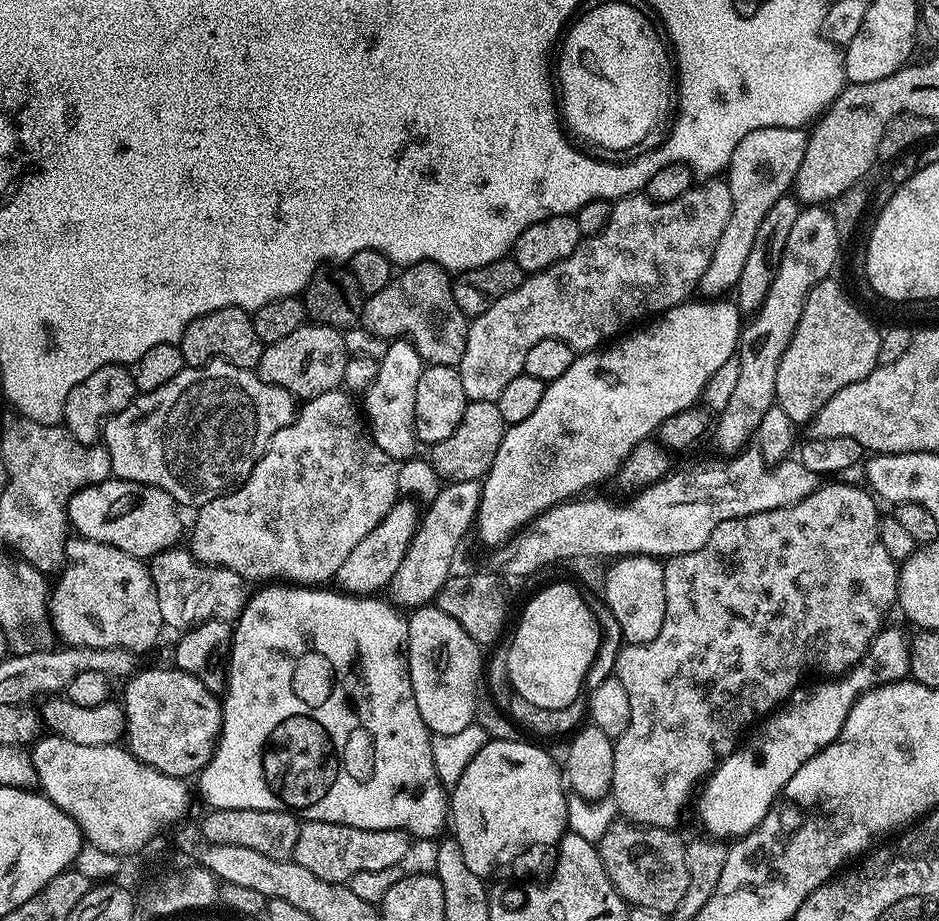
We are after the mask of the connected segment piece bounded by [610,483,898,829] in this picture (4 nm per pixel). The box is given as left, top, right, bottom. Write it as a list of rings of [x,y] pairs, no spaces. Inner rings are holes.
[[[825,483],[817,492],[810,494],[810,498],[802,498],[802,502],[794,506],[722,522],[714,534],[710,534],[706,546],[690,554],[671,557],[664,564],[666,618],[662,622],[662,630],[658,630],[658,638],[645,644],[624,644],[616,656],[614,668],[614,674],[626,690],[626,698],[630,698],[630,726],[626,726],[624,733],[614,741],[614,774],[610,793],[616,803],[617,813],[625,821],[645,828],[675,829],[684,807],[692,800],[692,791],[696,787],[697,791],[707,781],[718,761],[737,747],[736,739],[756,719],[759,721],[777,711],[801,687],[800,679],[807,672],[816,676],[812,678],[840,678],[866,655],[872,639],[885,627],[884,615],[897,603],[898,564],[890,558],[890,554],[886,554],[886,546],[882,546],[880,541],[881,513],[876,512],[877,501],[871,491],[861,488],[855,488],[852,484]]]

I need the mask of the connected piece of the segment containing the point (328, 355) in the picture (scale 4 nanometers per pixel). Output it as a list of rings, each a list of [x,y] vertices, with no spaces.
[[[306,322],[294,330],[294,334],[273,344],[266,344],[254,371],[262,382],[278,386],[297,401],[303,402],[318,398],[318,394],[337,391],[343,385],[346,362],[349,359],[341,329]]]

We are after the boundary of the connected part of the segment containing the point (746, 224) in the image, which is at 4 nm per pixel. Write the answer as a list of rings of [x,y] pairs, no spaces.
[[[763,128],[746,134],[746,138],[734,146],[734,154],[726,169],[726,183],[732,199],[730,222],[726,222],[726,230],[722,230],[718,246],[714,246],[712,261],[698,283],[699,291],[704,291],[705,297],[720,298],[735,289],[738,278],[742,278],[742,269],[746,267],[746,258],[754,246],[762,218],[770,211],[770,206],[774,206],[778,198],[789,195],[795,185],[805,143],[805,137],[800,136],[797,129]]]

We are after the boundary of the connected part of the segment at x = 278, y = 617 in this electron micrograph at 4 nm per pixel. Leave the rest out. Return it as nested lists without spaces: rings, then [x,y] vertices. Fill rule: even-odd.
[[[260,586],[260,587],[257,587],[257,588],[260,588],[260,589],[258,589],[258,590],[257,590],[257,592],[256,592],[256,589],[255,589],[255,591],[253,591],[253,592],[252,592],[252,593],[251,593],[251,595],[249,595],[249,598],[248,598],[248,602],[247,602],[247,604],[245,604],[245,606],[244,606],[244,612],[243,612],[243,614],[241,614],[241,615],[240,615],[240,618],[239,618],[239,620],[237,620],[237,621],[235,621],[235,624],[234,624],[234,627],[233,627],[233,630],[232,630],[232,653],[230,653],[230,655],[229,655],[229,656],[228,656],[228,667],[227,667],[227,669],[226,669],[226,691],[225,691],[225,692],[224,692],[224,693],[223,693],[223,696],[222,696],[222,711],[223,711],[223,713],[224,713],[224,726],[223,726],[223,728],[221,728],[221,729],[220,729],[220,739],[219,739],[219,741],[218,741],[218,743],[217,743],[217,745],[216,745],[216,753],[215,753],[215,754],[214,754],[214,755],[213,755],[213,756],[212,756],[212,761],[211,761],[211,762],[209,762],[209,764],[208,764],[208,765],[206,765],[206,767],[204,767],[204,768],[203,768],[203,770],[201,770],[201,772],[199,772],[199,774],[198,774],[198,781],[199,781],[199,780],[200,780],[200,792],[201,792],[201,794],[202,794],[202,795],[204,795],[204,800],[205,800],[205,802],[206,802],[206,803],[208,803],[208,804],[209,804],[209,805],[208,805],[208,806],[207,806],[207,807],[208,807],[208,808],[209,808],[209,809],[212,809],[212,810],[215,810],[215,809],[218,809],[218,808],[229,808],[229,809],[230,809],[230,810],[238,810],[238,809],[239,809],[239,808],[249,808],[249,809],[250,809],[250,810],[270,810],[270,811],[271,811],[271,812],[286,812],[286,811],[289,811],[289,812],[291,812],[291,813],[292,813],[292,815],[293,815],[293,816],[295,816],[295,817],[297,817],[297,818],[299,818],[299,819],[300,819],[300,820],[301,820],[301,821],[306,821],[306,820],[317,820],[317,821],[318,821],[318,822],[334,822],[334,823],[335,823],[335,824],[345,824],[345,825],[346,825],[346,826],[350,826],[350,827],[351,827],[351,828],[400,828],[400,829],[401,829],[401,830],[402,830],[402,831],[403,831],[403,832],[407,832],[407,833],[408,833],[408,835],[409,835],[409,837],[412,837],[412,838],[416,838],[416,836],[436,836],[436,835],[437,835],[437,836],[436,836],[436,837],[439,837],[439,836],[440,836],[440,835],[441,835],[441,833],[440,833],[440,834],[439,834],[439,832],[440,832],[440,831],[442,831],[442,830],[443,830],[443,828],[446,828],[446,825],[447,825],[447,824],[448,824],[448,823],[449,823],[449,820],[450,820],[450,796],[449,796],[449,793],[448,793],[448,792],[447,792],[447,791],[446,791],[446,787],[445,787],[445,785],[444,785],[444,783],[443,783],[443,781],[441,781],[441,780],[440,780],[440,778],[439,778],[439,776],[438,776],[438,774],[437,774],[437,773],[436,773],[436,772],[435,772],[435,766],[434,766],[434,758],[432,758],[432,757],[431,757],[431,742],[432,742],[432,737],[433,737],[433,733],[431,733],[431,732],[429,732],[429,730],[428,730],[428,727],[427,727],[427,726],[426,726],[426,722],[422,722],[422,714],[418,714],[418,702],[414,702],[414,690],[413,690],[413,689],[412,689],[412,683],[411,683],[411,682],[410,682],[410,674],[409,674],[409,673],[408,673],[408,657],[407,657],[407,655],[406,655],[406,652],[405,652],[405,649],[404,649],[404,647],[405,647],[405,645],[407,645],[407,643],[408,643],[408,621],[407,621],[407,619],[405,619],[405,617],[404,617],[404,616],[403,616],[403,615],[402,615],[402,616],[401,616],[401,617],[400,617],[400,616],[399,616],[399,614],[400,614],[400,615],[401,615],[401,613],[400,613],[400,612],[399,612],[399,611],[396,611],[396,610],[395,610],[395,609],[394,609],[394,608],[393,608],[393,607],[392,607],[392,606],[391,606],[391,605],[390,605],[390,604],[389,604],[389,603],[388,603],[388,602],[387,602],[387,601],[386,601],[386,600],[385,600],[385,599],[383,599],[383,601],[382,601],[382,600],[378,600],[378,599],[380,599],[380,598],[369,598],[369,597],[367,597],[367,596],[353,596],[353,595],[347,595],[347,594],[343,594],[343,593],[342,593],[342,592],[341,592],[341,591],[338,591],[338,590],[331,590],[331,591],[332,591],[332,592],[324,592],[324,591],[328,591],[328,590],[321,590],[321,589],[320,589],[320,588],[319,588],[319,587],[316,587],[316,586]]]

